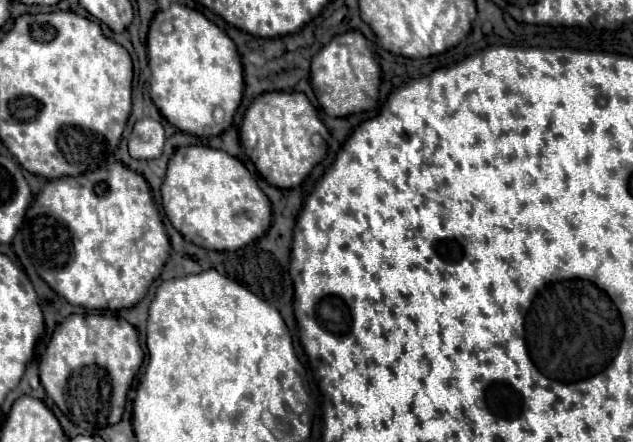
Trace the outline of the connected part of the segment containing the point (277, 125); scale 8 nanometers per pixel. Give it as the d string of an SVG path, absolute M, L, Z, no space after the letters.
M265 92L253 100L241 122L241 144L261 176L277 188L295 188L326 155L327 143L322 136L329 130L319 120L315 108L303 92Z

